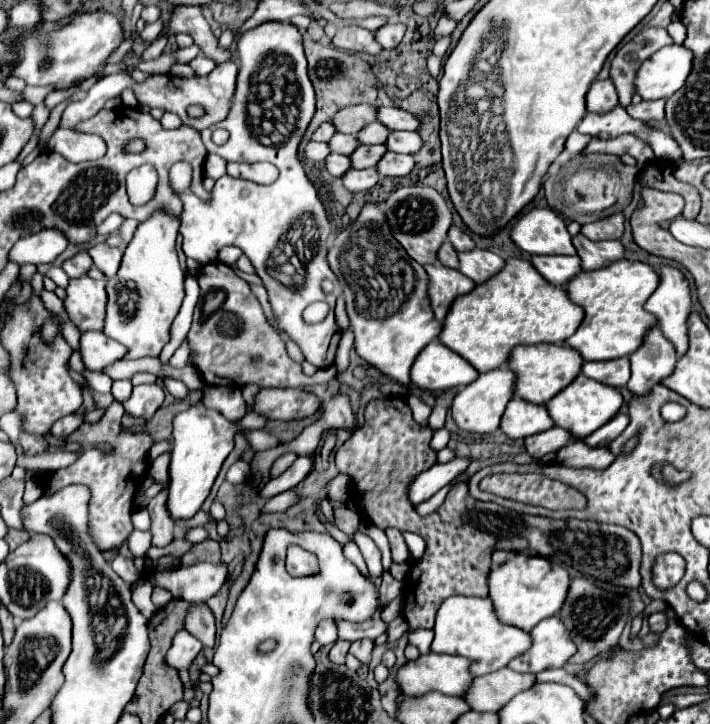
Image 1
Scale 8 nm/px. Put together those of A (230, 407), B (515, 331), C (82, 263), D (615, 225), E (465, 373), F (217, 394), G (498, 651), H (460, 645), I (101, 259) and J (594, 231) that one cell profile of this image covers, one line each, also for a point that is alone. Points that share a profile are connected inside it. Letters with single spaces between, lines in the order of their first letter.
A F
B
C
D J
E
G H
I

